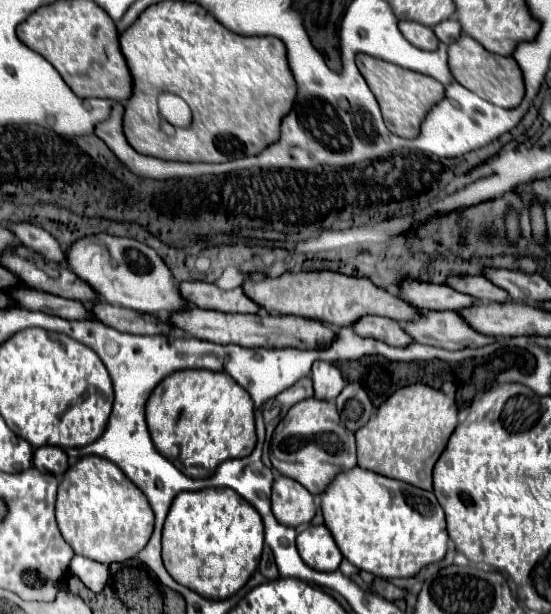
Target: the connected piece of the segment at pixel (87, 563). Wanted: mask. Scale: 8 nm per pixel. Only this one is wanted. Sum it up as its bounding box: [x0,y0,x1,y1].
[70,557,110,593]

